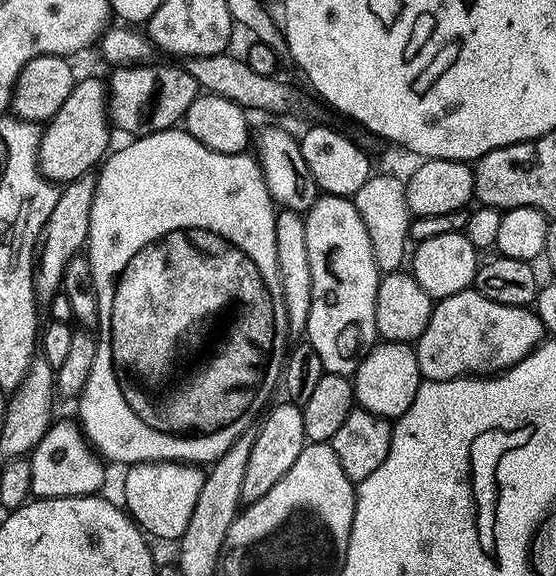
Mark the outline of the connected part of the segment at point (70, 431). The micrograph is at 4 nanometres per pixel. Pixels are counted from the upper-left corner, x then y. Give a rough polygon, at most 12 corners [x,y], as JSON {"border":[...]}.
{"border":[[74,419],[29,454],[34,497],[93,496],[108,465]]}

